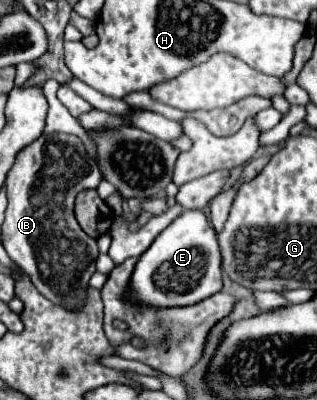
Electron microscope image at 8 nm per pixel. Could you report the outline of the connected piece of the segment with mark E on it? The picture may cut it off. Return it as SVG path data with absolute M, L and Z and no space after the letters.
M183 211L163 229L151 247L139 257L129 279L123 301L145 307L189 307L221 291L221 251L207 217L197 211Z

